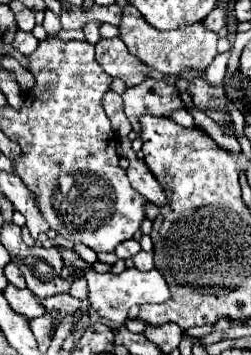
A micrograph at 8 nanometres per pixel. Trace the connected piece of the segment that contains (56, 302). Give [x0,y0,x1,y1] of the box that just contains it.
[41,294,81,324]

